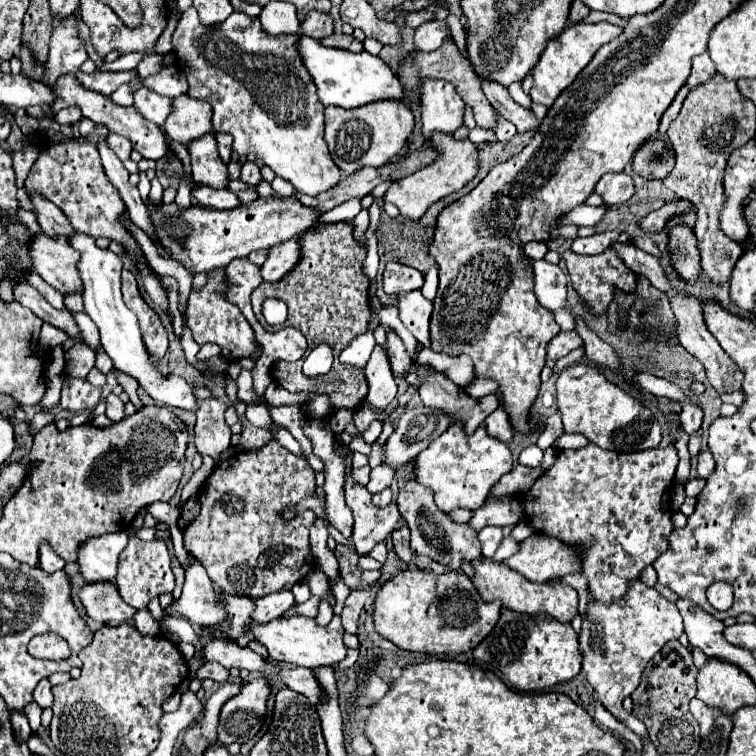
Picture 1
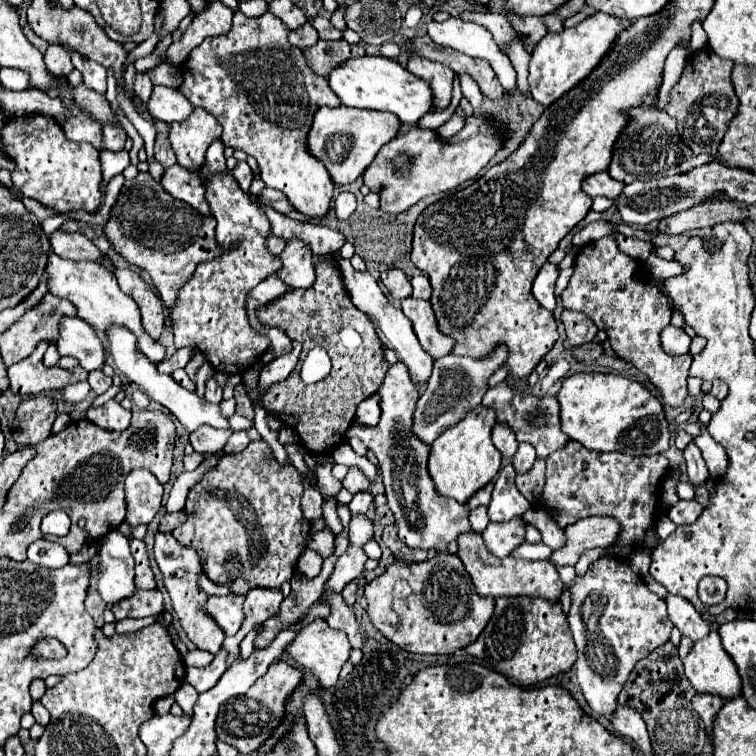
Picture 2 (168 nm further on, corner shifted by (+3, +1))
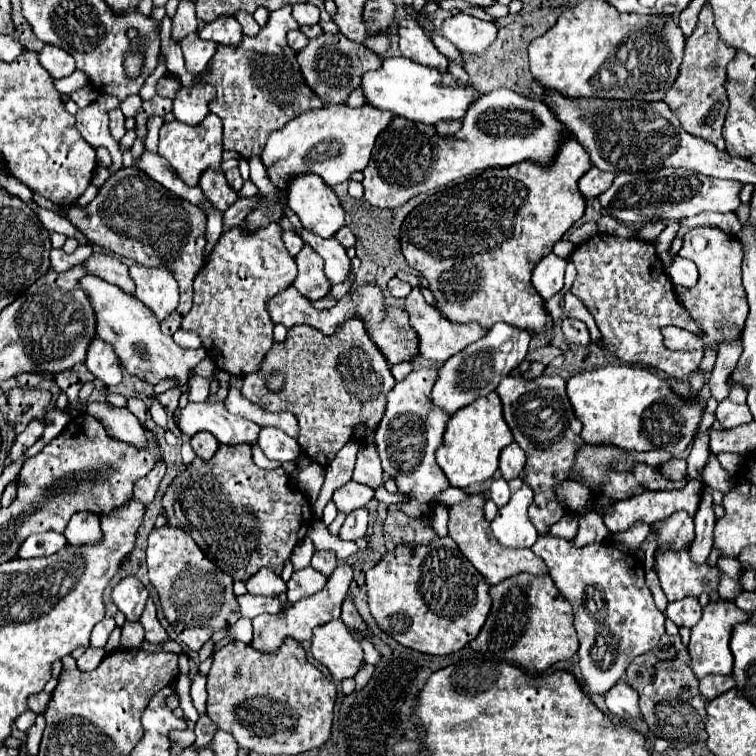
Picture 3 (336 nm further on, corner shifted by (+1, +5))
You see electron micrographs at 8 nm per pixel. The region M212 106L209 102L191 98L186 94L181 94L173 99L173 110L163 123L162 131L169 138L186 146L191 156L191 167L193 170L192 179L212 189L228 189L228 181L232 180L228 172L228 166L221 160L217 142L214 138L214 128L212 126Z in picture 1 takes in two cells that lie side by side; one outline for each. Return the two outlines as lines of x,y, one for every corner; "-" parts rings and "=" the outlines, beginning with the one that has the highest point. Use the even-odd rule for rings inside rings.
181,94
173,99
173,110
163,123
162,131
169,138
188,146
204,134
214,133
212,106
209,102
=
214,133
204,134
189,143
186,147
191,156
192,179
212,189
228,189
228,181
232,180
228,166
221,160

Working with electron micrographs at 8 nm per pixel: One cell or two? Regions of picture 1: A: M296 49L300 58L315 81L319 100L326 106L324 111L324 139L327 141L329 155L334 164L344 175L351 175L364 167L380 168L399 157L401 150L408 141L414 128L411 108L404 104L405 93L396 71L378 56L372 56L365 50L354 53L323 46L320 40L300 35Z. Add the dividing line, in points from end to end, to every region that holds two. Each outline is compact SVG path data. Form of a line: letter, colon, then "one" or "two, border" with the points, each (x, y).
A: two, border (403, 101), (382, 99), (358, 107), (326, 106)

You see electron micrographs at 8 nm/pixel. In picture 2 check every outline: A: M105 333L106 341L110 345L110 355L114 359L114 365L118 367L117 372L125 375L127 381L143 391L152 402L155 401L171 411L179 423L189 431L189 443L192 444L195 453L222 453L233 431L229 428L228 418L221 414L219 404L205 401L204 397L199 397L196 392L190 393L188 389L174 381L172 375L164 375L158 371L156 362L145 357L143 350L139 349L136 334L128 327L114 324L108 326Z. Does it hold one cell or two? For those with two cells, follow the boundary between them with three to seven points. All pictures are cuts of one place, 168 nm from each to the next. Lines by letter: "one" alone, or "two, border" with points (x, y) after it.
A: two, border (228, 428), (202, 424), (189, 433)

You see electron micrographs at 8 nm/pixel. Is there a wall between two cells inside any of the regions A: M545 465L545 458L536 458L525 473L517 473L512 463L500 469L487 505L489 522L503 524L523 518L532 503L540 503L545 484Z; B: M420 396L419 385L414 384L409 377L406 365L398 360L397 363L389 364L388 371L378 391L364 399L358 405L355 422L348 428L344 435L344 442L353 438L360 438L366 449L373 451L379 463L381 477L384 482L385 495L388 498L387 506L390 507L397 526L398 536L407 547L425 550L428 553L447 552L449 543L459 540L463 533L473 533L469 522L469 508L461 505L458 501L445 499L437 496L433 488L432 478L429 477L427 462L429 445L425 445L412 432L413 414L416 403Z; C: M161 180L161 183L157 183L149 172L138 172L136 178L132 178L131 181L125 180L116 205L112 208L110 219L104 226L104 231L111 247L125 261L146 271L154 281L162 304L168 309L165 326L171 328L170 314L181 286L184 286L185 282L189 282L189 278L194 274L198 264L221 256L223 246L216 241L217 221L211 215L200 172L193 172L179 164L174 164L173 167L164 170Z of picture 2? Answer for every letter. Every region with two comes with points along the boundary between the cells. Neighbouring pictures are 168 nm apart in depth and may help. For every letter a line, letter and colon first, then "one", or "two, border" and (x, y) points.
A: two, border (517, 473), (514, 478), (515, 486), (531, 503)
B: two, border (378, 392), (380, 409), (378, 421), (372, 426), (355, 422)
C: two, border (161, 183), (163, 188), (176, 199), (189, 204), (204, 214), (210, 215)

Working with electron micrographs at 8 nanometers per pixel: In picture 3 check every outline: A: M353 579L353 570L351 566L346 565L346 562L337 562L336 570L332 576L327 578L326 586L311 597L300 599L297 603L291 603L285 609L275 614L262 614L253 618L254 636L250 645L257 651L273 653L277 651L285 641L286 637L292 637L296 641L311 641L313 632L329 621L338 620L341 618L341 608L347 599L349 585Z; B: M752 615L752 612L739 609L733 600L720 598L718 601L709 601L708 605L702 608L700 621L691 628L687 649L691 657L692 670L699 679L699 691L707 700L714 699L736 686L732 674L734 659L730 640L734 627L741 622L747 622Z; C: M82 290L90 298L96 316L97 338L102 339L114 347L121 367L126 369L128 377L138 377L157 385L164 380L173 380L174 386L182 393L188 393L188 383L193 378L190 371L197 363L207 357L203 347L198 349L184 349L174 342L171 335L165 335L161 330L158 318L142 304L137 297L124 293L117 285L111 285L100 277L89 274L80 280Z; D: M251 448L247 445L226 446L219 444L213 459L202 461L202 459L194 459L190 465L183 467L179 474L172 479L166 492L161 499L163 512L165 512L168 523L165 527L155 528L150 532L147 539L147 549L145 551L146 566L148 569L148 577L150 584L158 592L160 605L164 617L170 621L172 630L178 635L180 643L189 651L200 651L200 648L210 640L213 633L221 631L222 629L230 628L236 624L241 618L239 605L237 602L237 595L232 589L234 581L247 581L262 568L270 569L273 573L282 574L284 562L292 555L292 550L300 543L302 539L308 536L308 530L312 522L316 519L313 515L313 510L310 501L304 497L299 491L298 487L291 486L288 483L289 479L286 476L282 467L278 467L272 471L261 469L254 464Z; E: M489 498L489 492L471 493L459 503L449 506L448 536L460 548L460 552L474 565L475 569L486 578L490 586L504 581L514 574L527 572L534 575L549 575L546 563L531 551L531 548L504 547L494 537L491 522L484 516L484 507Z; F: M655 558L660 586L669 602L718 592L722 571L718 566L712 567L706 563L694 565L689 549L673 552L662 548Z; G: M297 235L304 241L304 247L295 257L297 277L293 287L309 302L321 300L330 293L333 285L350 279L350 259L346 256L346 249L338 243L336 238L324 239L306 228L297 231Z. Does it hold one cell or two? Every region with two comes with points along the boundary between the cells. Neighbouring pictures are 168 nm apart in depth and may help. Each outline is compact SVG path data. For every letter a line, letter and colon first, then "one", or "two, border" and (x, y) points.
A: one
B: two, border (731, 674), (707, 674), (699, 679)
C: one
D: two, border (167, 525), (183, 528), (197, 546), (234, 580)
E: one
F: one
G: two, border (304, 244), (307, 244), (321, 258), (324, 263), (323, 272), (332, 285)

